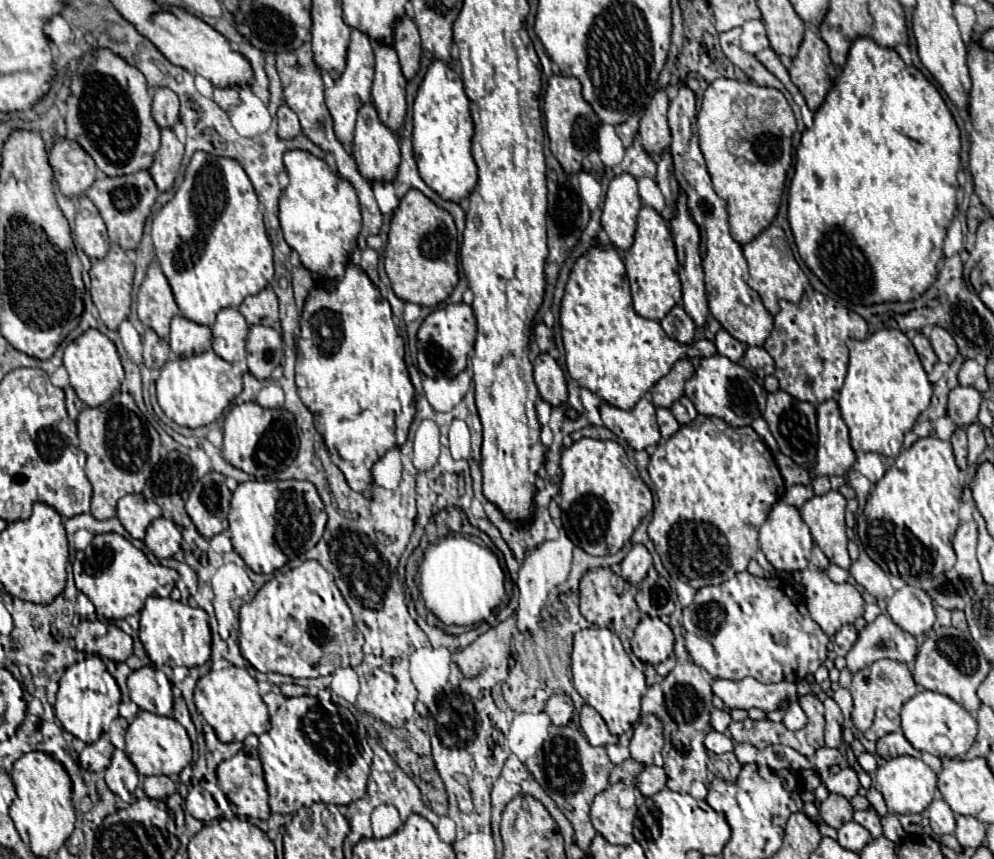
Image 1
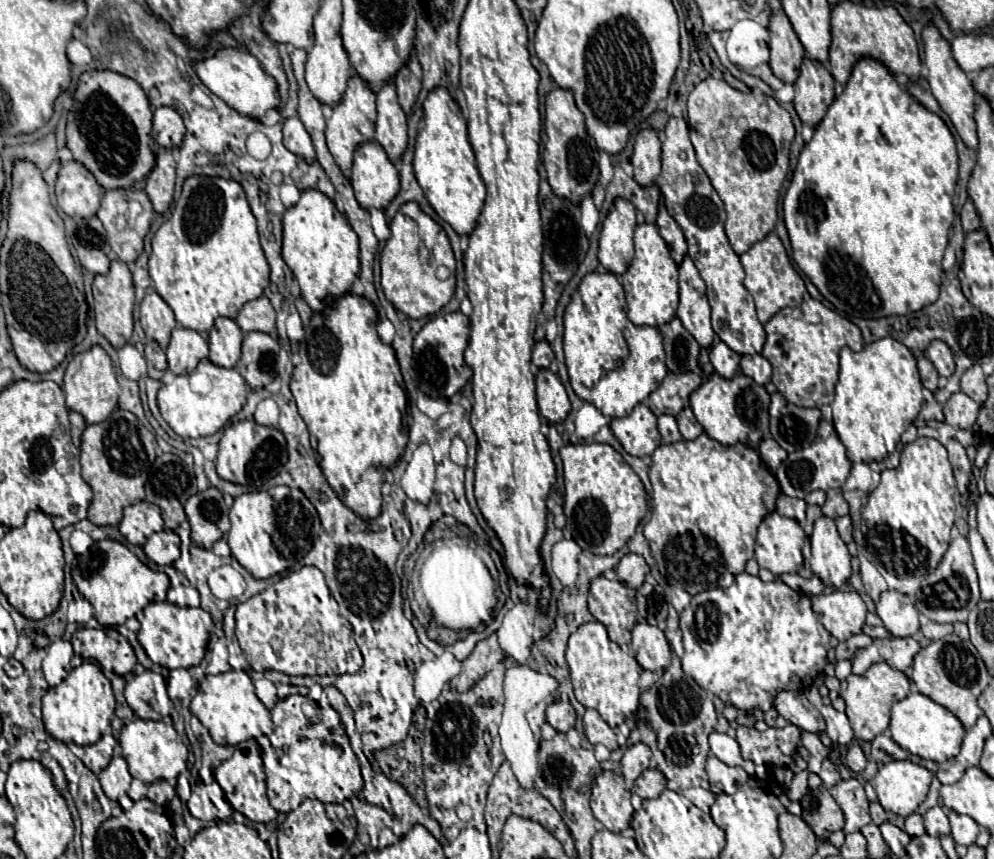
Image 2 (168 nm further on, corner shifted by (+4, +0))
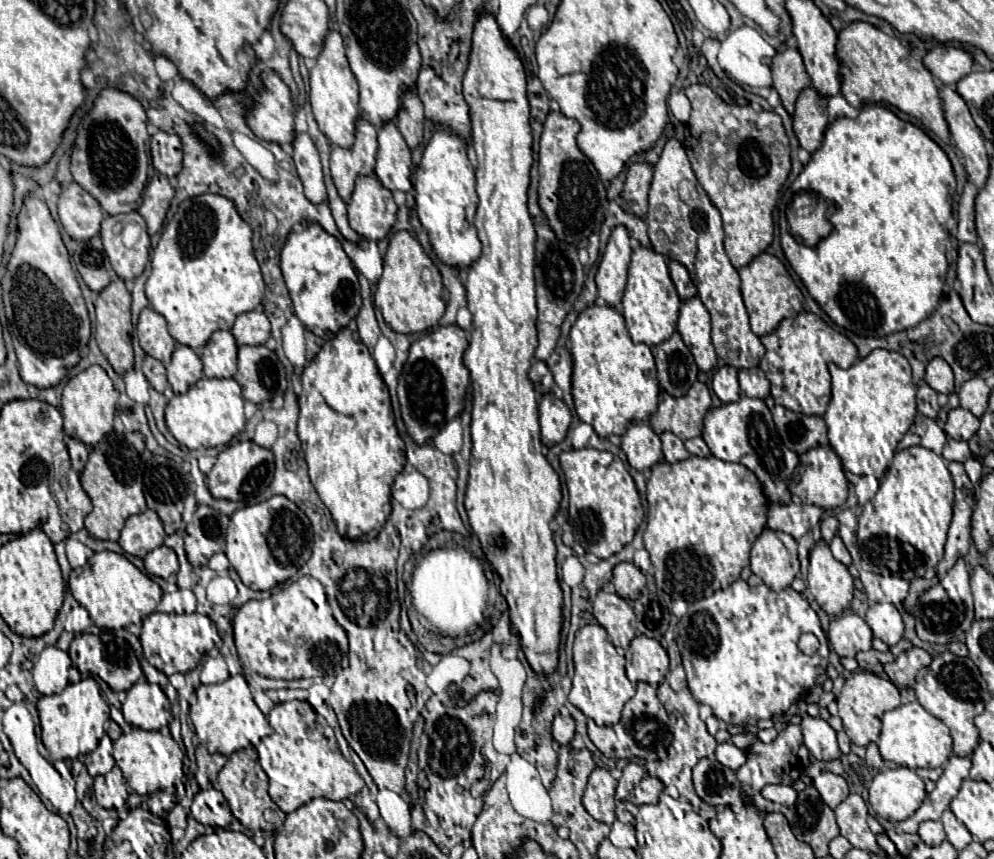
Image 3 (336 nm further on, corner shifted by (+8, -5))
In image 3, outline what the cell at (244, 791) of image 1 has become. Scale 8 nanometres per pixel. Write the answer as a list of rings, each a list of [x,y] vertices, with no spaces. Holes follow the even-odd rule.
[[[244,748],[234,752],[226,766],[218,774],[218,790],[226,796],[232,814],[250,830],[274,832],[284,826],[286,814],[268,796],[268,776],[258,762],[258,752],[254,748]]]

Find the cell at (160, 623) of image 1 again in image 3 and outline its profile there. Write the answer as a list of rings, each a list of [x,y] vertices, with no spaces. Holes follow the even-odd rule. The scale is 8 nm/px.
[[[196,611],[188,614],[152,612],[144,620],[142,634],[140,634],[146,660],[166,676],[172,676],[176,672],[186,674],[194,670],[200,658],[215,647],[217,640],[221,638],[213,621],[205,614]]]

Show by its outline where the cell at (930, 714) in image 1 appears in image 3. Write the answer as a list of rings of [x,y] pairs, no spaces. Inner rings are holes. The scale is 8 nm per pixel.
[[[910,702],[882,716],[882,732],[880,732],[878,748],[886,762],[906,766],[910,770],[940,768],[952,754],[952,738],[950,738],[950,730],[942,724],[942,720],[934,718],[918,702]]]

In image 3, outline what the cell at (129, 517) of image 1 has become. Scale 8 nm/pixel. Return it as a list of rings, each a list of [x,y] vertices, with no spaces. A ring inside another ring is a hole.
[[[146,510],[126,520],[126,526],[120,534],[118,544],[126,554],[144,558],[150,550],[162,546],[164,538],[166,538],[166,532],[162,528],[158,514],[154,510]]]

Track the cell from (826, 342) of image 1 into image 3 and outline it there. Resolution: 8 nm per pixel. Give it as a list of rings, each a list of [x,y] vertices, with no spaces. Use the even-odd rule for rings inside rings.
[[[812,312],[782,320],[772,334],[762,338],[762,344],[766,354],[760,360],[760,368],[772,384],[774,402],[800,414],[822,416],[826,412],[830,402],[830,362],[838,368],[850,368],[858,360],[856,346]]]

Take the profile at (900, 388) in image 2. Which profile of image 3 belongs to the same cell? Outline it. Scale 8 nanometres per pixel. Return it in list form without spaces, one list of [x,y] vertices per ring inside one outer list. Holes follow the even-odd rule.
[[[874,350],[848,370],[834,364],[828,368],[832,374],[832,398],[824,420],[830,446],[844,470],[856,476],[872,474],[880,480],[888,470],[898,442],[914,424],[916,386],[912,382],[910,364],[898,352]]]

